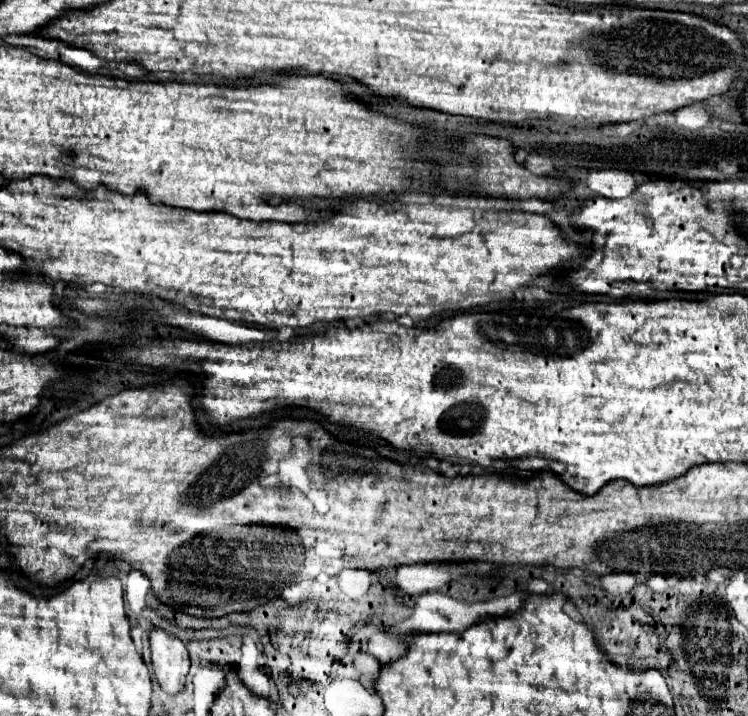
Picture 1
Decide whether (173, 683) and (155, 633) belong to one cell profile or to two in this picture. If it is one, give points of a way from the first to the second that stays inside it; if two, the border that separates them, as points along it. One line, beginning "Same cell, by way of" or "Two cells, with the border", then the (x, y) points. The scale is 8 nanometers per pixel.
Same cell, by way of (168, 669)

